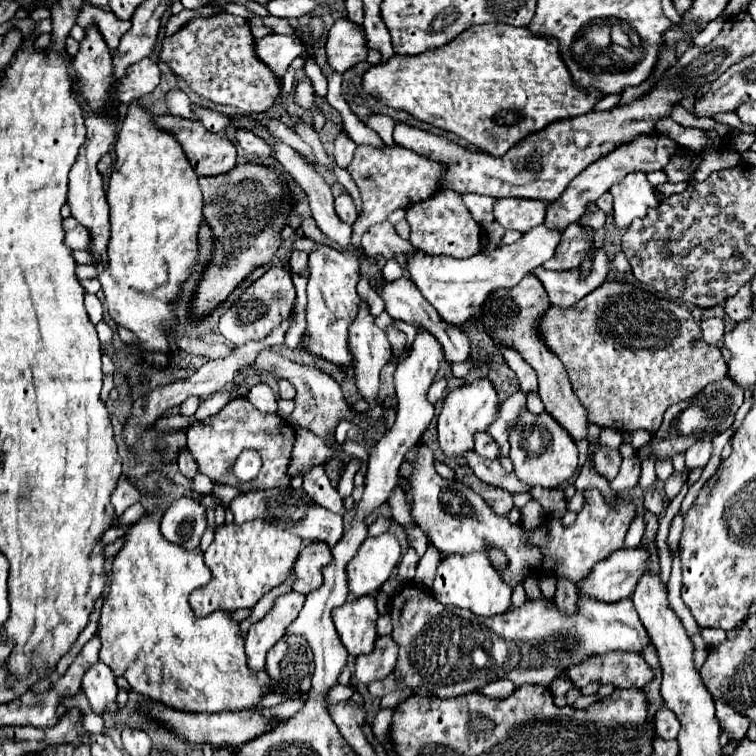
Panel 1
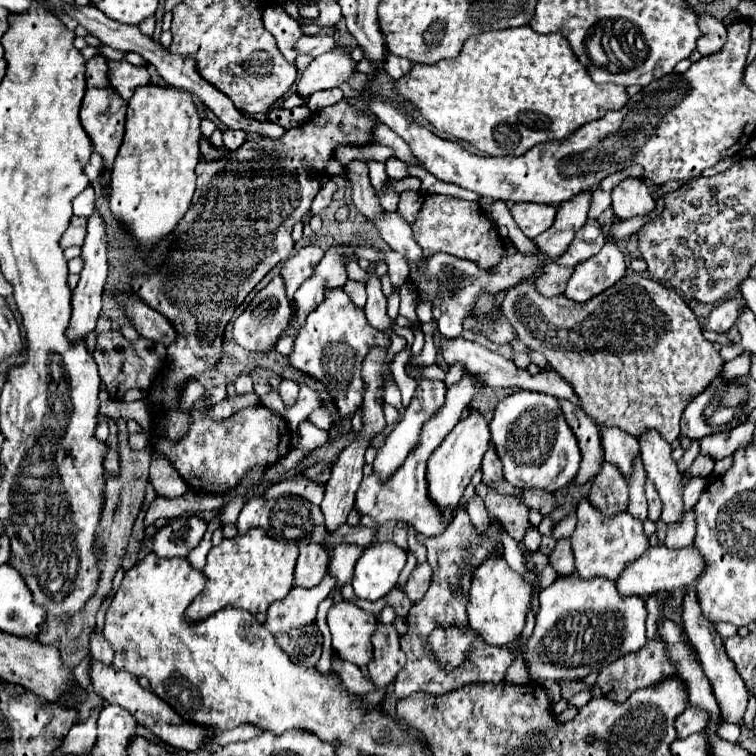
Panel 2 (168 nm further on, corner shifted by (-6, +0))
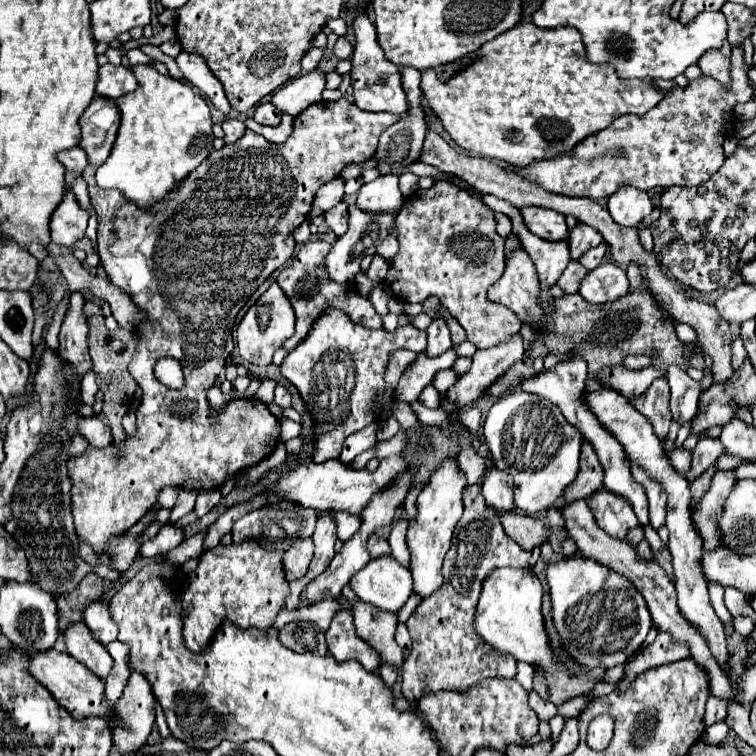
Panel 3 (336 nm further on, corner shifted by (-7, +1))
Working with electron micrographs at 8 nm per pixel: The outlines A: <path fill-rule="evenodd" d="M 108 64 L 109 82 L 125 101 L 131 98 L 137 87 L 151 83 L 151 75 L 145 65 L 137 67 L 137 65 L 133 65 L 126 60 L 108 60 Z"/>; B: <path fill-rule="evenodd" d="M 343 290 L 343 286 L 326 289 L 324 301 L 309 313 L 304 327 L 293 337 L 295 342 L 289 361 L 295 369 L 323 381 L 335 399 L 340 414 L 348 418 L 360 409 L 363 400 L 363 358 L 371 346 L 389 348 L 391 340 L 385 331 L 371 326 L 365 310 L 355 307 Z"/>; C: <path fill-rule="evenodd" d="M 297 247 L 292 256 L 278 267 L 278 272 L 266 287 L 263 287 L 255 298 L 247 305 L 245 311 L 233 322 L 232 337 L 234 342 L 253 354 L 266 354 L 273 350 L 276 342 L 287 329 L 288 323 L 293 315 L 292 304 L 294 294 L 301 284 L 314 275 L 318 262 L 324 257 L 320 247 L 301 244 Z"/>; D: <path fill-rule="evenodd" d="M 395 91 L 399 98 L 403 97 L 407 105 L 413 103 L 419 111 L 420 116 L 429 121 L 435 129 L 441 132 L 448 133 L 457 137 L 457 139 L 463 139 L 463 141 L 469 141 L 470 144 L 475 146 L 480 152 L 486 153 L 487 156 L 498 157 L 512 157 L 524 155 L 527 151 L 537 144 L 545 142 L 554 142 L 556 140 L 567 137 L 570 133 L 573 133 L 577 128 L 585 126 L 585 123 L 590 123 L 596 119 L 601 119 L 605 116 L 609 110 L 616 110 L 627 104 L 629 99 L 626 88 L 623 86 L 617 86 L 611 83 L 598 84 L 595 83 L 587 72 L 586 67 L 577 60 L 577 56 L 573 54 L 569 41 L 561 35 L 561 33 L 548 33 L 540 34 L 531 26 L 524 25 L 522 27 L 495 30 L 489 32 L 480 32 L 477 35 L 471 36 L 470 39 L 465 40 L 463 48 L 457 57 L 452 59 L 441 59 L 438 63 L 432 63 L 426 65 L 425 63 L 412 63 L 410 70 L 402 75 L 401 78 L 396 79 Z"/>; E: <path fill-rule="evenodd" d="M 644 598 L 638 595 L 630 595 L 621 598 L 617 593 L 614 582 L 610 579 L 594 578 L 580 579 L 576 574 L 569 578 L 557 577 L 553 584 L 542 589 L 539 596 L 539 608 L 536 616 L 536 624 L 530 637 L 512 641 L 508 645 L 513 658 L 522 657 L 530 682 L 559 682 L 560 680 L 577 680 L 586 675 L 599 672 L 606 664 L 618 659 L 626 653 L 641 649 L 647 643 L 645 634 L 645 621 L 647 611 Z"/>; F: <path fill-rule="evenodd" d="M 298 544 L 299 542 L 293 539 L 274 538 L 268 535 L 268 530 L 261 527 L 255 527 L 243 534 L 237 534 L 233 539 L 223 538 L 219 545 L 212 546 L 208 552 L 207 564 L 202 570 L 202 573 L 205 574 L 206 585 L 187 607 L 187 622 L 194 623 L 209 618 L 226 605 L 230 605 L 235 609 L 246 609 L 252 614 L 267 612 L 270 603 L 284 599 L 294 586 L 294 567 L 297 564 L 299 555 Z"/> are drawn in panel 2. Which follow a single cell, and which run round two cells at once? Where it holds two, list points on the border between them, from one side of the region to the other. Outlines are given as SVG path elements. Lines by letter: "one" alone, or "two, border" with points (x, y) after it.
A: one
B: one
C: two, border (278, 272), (284, 282), (286, 295), (292, 303)
D: one
E: one
F: one

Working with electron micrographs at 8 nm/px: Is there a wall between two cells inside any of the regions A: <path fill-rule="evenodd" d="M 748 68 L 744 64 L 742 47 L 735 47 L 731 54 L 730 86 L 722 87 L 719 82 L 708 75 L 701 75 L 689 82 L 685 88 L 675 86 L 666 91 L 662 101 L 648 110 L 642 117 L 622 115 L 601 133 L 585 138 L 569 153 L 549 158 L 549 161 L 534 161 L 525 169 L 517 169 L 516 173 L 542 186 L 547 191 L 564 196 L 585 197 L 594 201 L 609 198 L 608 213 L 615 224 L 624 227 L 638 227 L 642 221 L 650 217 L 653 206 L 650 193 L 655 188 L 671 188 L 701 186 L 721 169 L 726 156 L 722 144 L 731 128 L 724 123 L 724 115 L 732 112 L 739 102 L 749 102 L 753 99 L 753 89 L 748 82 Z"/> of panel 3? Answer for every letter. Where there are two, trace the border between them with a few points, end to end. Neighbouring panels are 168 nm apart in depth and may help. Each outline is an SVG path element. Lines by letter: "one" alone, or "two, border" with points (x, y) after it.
A: two, border (651, 192), (627, 184), (621, 186), (608, 197)

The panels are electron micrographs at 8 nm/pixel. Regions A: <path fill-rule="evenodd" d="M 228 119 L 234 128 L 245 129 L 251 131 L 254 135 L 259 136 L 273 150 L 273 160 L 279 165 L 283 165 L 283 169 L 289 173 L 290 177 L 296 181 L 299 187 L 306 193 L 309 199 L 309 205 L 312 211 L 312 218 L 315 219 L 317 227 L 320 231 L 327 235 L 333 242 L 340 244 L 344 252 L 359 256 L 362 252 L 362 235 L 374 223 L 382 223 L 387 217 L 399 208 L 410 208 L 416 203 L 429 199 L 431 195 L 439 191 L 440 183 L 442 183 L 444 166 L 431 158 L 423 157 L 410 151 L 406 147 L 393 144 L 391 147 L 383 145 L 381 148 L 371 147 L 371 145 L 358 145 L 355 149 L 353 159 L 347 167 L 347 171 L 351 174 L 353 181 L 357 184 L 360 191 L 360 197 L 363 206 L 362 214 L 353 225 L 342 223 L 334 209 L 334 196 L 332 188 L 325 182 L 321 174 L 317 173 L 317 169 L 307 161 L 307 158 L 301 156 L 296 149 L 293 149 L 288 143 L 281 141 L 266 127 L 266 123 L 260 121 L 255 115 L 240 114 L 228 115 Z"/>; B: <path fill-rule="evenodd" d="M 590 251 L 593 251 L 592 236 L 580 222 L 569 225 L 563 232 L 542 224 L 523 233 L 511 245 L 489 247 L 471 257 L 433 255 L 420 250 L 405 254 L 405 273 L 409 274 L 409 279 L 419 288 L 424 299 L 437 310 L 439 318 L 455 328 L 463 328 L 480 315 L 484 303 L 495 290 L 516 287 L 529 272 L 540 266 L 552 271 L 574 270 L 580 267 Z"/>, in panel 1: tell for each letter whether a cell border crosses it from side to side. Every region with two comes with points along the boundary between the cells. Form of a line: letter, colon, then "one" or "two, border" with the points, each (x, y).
A: two, border (353, 225), (351, 227), (350, 242), (359, 253)
B: two, border (562, 232), (553, 254), (541, 265)

